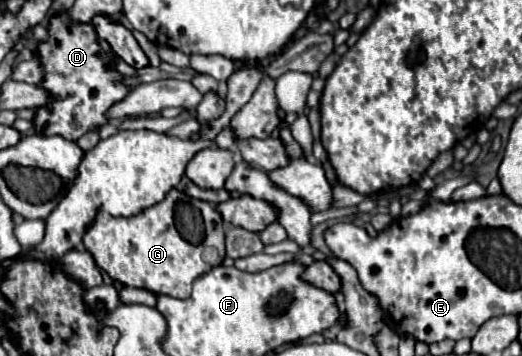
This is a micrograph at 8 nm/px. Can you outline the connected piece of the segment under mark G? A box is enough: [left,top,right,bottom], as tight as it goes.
[83,189,225,299]

